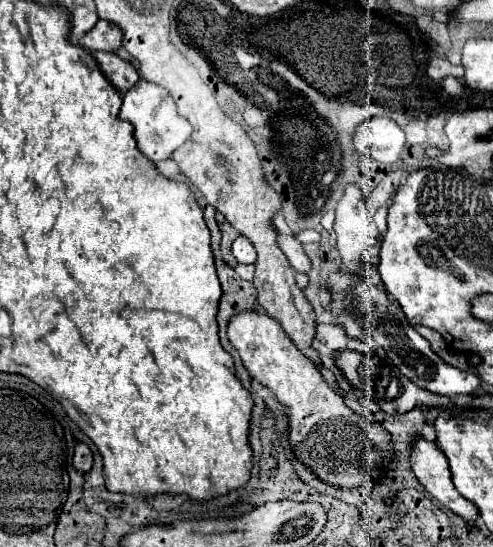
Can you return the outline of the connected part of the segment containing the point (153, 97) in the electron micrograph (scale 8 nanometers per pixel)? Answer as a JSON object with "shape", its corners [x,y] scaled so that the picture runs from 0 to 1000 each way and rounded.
{"shape":[[[282,144],[278,155],[270,155],[254,174],[249,174],[249,196],[245,196],[245,218],[258,218],[274,232],[274,254],[278,269],[286,280],[294,280],[310,298],[343,291],[359,269],[367,269],[383,247],[387,247],[387,229],[359,207],[359,196],[351,192],[347,174],[327,163],[314,152],[302,152],[298,144]]]}

